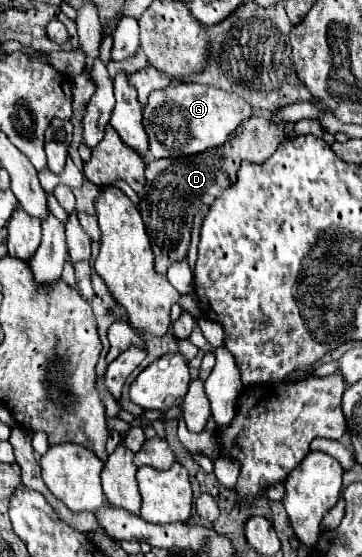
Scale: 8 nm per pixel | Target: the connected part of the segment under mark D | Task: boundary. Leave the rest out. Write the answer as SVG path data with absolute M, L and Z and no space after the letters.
M251 115L243 121L235 133L221 145L191 157L177 157L177 159L153 159L147 169L147 183L145 195L139 203L139 213L143 217L147 235L153 245L155 253L155 271L167 273L167 267L173 261L179 261L187 255L189 237L191 237L191 223L201 207L209 207L223 189L235 183L239 165L243 161L263 163L267 161L277 145L285 139L283 135L285 123L271 121L263 115Z

